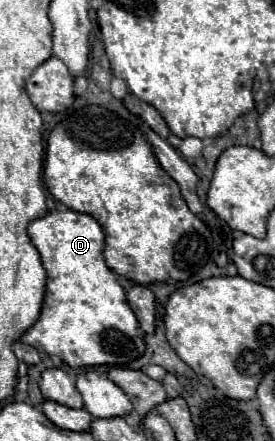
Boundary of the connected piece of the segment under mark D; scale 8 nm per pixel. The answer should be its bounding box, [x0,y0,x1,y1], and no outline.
[21,210,145,368]

